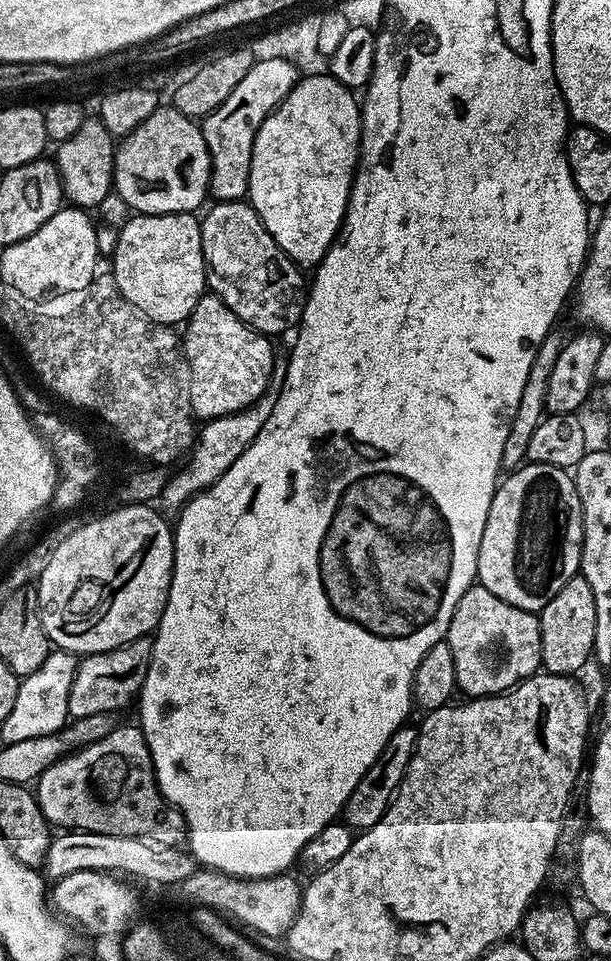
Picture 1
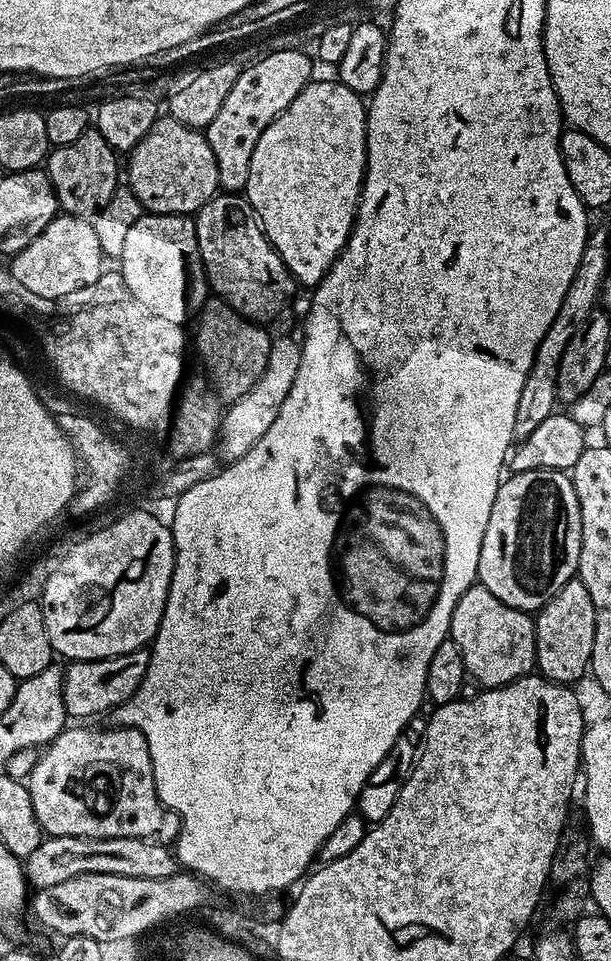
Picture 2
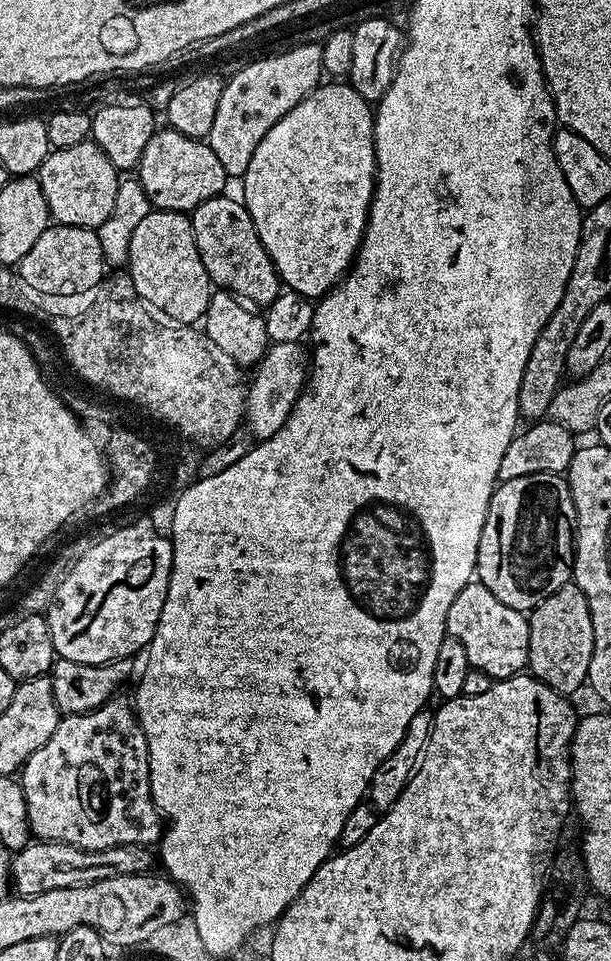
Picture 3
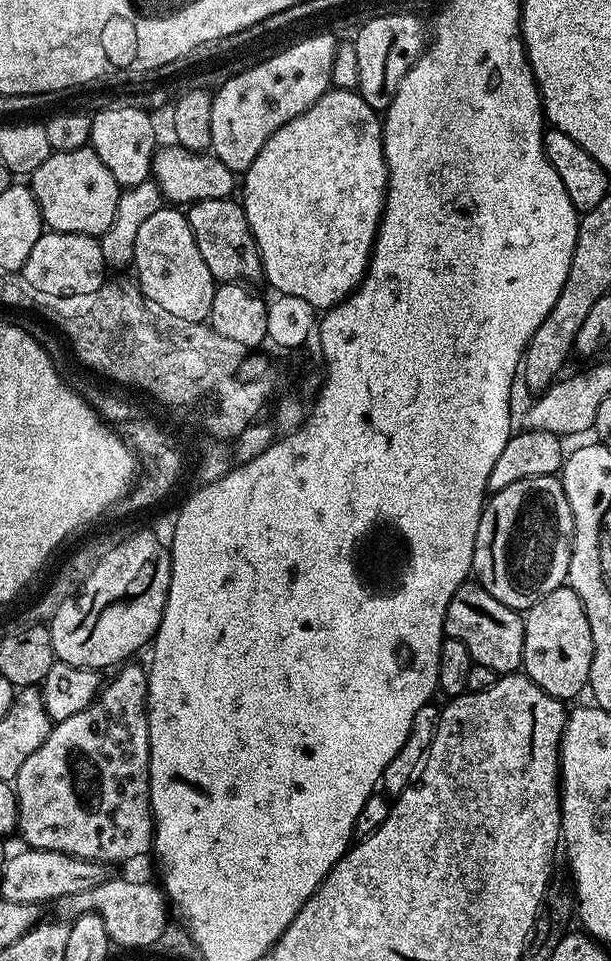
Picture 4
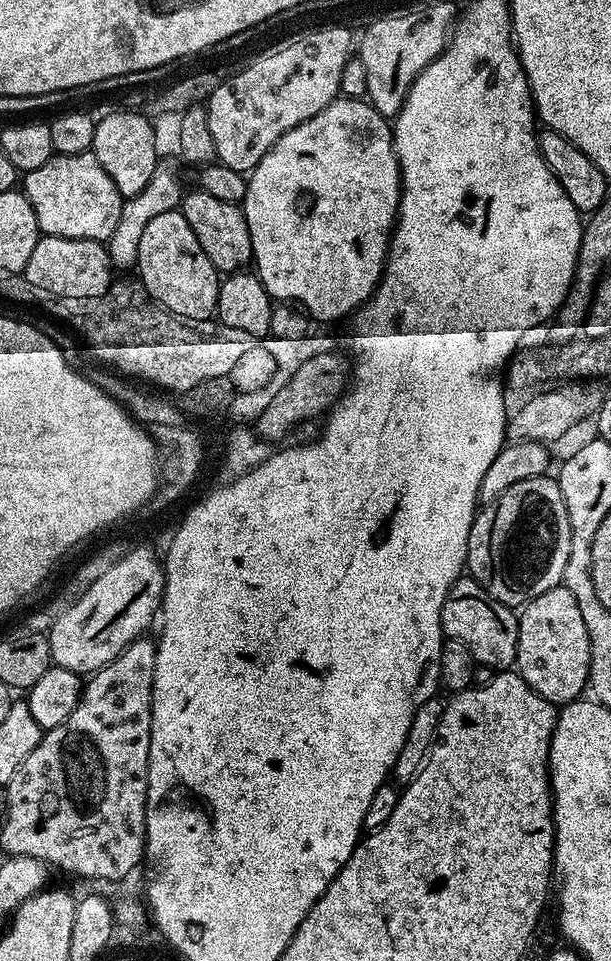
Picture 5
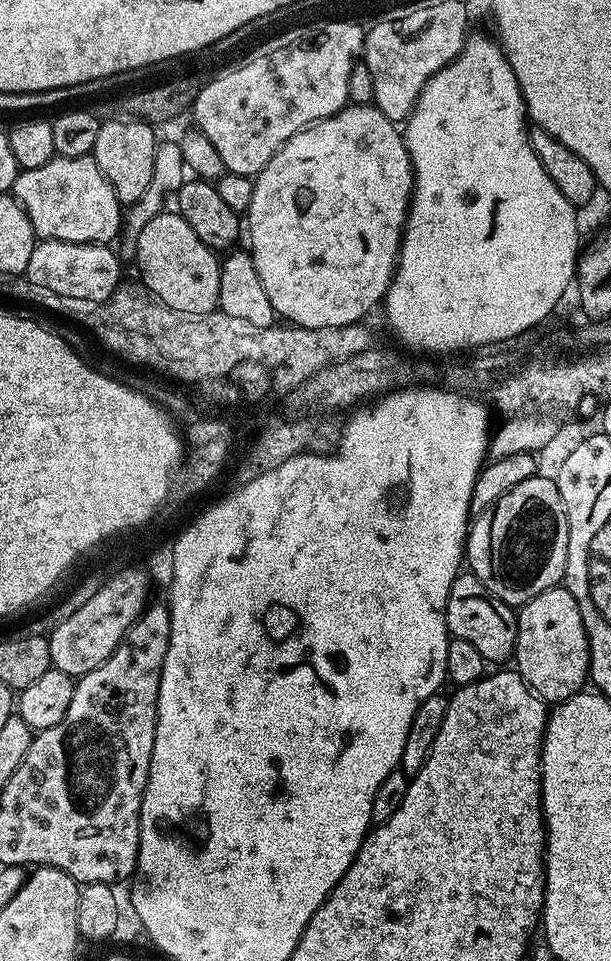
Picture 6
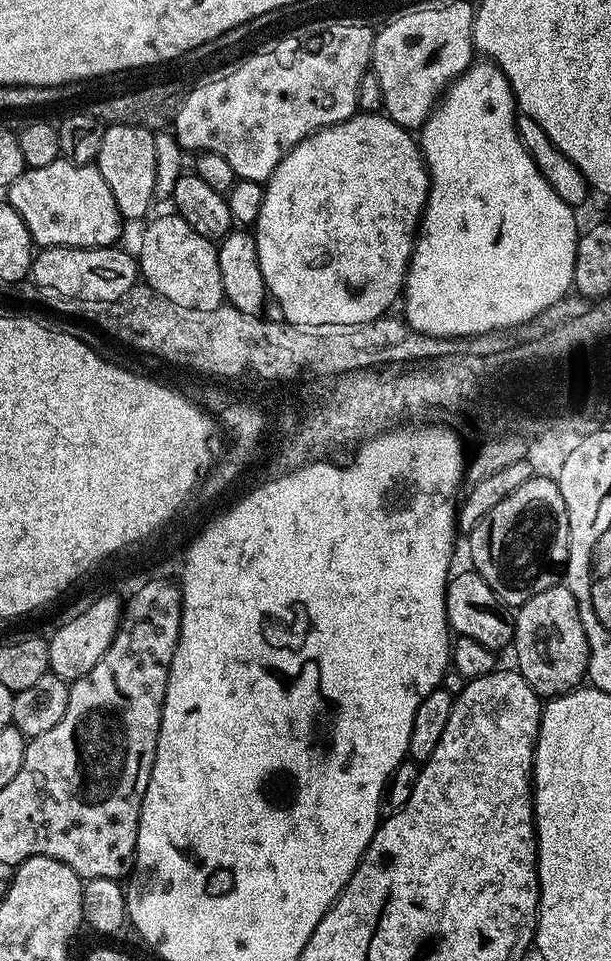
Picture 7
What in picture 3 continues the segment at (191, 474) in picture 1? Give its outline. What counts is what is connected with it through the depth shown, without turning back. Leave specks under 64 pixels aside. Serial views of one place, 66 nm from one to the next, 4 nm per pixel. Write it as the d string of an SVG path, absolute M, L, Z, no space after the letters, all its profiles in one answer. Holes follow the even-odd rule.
M300 342L271 343L259 359L256 376L246 390L245 423L257 441L268 440L282 428L307 381L308 356Z

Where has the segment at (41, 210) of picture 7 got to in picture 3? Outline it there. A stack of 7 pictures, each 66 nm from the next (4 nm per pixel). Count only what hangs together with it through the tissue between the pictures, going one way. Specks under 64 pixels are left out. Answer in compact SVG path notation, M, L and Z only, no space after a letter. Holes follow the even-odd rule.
M91 138L78 146L52 148L38 173L42 194L46 194L48 215L55 223L97 230L113 213L121 177L110 158Z

